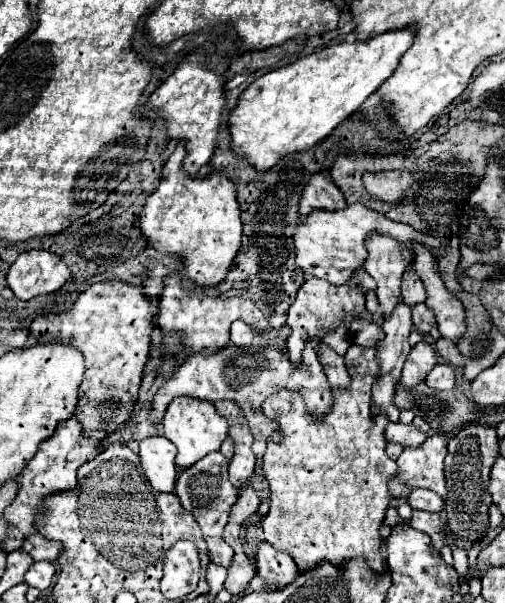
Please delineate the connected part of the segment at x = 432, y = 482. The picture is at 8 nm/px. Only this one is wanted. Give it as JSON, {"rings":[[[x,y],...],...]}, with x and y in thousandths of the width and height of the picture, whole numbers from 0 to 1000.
{"rings":[[[850,723],[826,743],[802,743],[786,763],[790,786],[774,799],[774,819],[790,826],[818,809],[850,809],[881,826],[885,806],[877,789],[877,763],[885,756],[885,723]]]}

